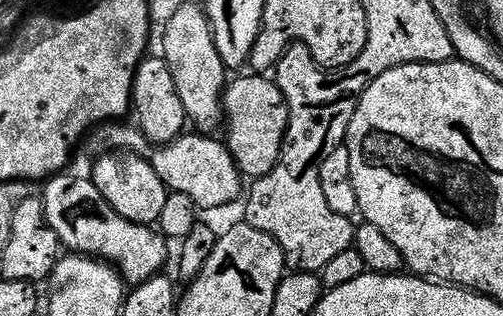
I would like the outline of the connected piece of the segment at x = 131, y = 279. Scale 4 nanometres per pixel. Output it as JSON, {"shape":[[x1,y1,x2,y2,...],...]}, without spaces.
{"shape":[[60,173,48,178,45,183,47,188,41,192,45,217,49,221,53,233,57,233,60,244,68,252,110,263,131,285,145,283,160,274,164,270,163,266,167,263,168,240,158,230,142,223,134,223,117,214,109,205,109,201,105,201,105,197,101,197,101,189,97,189,94,178,82,179,79,175,67,174]]}

